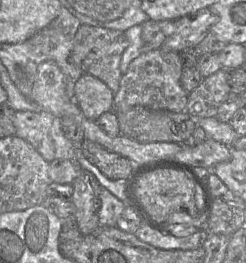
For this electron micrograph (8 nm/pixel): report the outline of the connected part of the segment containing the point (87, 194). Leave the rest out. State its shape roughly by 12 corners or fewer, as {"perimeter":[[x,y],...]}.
{"perimeter":[[87,170],[71,183],[83,235],[99,227],[102,186]]}

